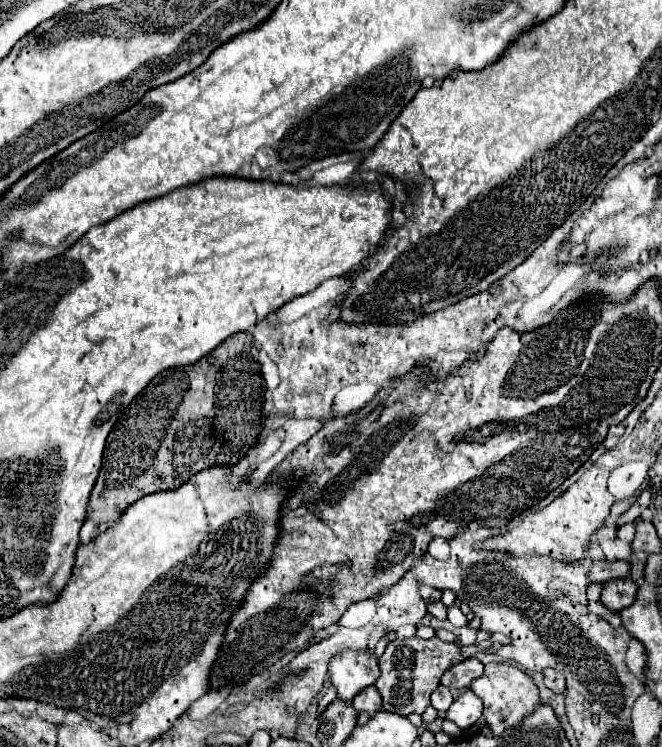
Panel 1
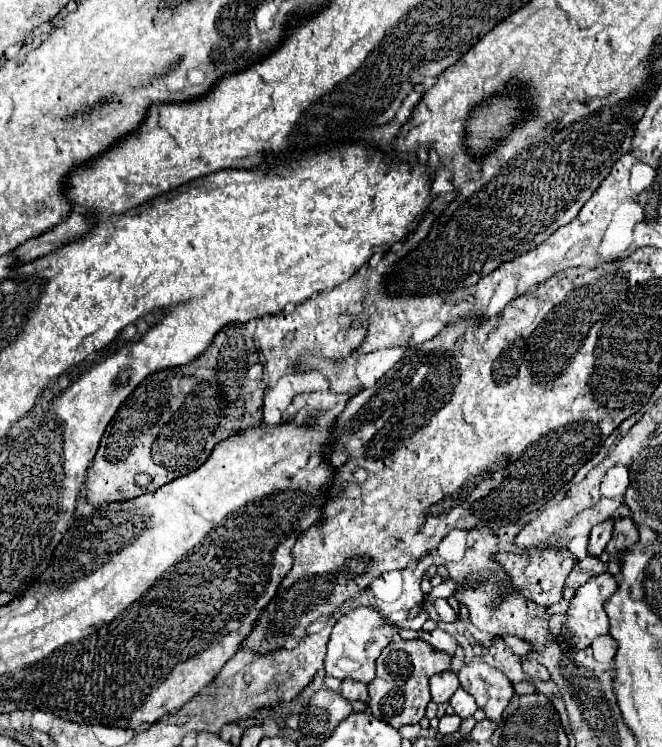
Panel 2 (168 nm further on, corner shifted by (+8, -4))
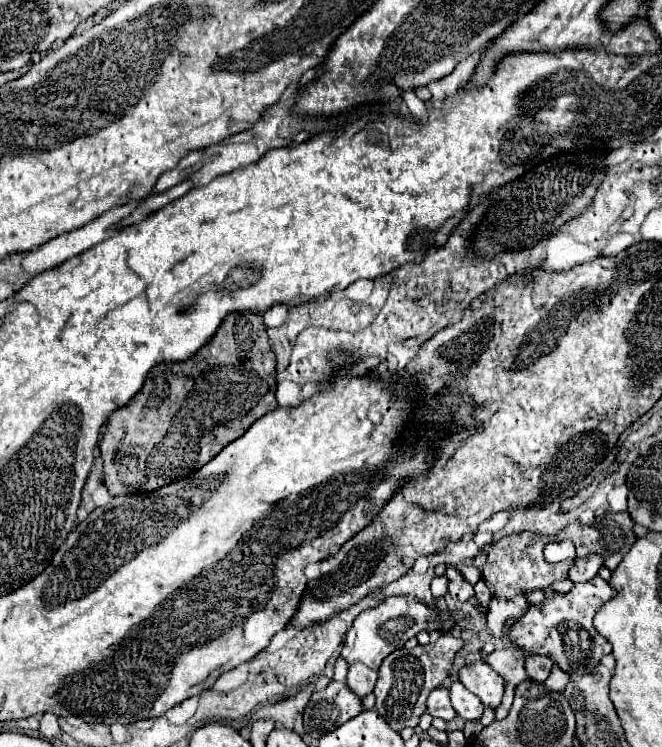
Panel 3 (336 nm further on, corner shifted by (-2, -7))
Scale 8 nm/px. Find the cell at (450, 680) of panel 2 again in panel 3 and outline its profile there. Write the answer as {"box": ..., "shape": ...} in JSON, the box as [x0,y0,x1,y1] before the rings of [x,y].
{"box":[427,687,455,721],"shape":[[[437,687],[435,691],[431,691],[431,695],[427,697],[427,713],[431,717],[439,717],[443,721],[455,719],[455,709],[451,707],[445,687]]]}

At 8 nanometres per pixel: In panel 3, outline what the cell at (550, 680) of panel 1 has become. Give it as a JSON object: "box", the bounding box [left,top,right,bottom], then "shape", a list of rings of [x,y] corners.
{"box":[525,655,551,681],"shape":[[[527,655],[525,659],[525,673],[529,679],[535,679],[535,681],[545,681],[551,673],[551,659],[547,657],[541,657],[541,655]]]}

